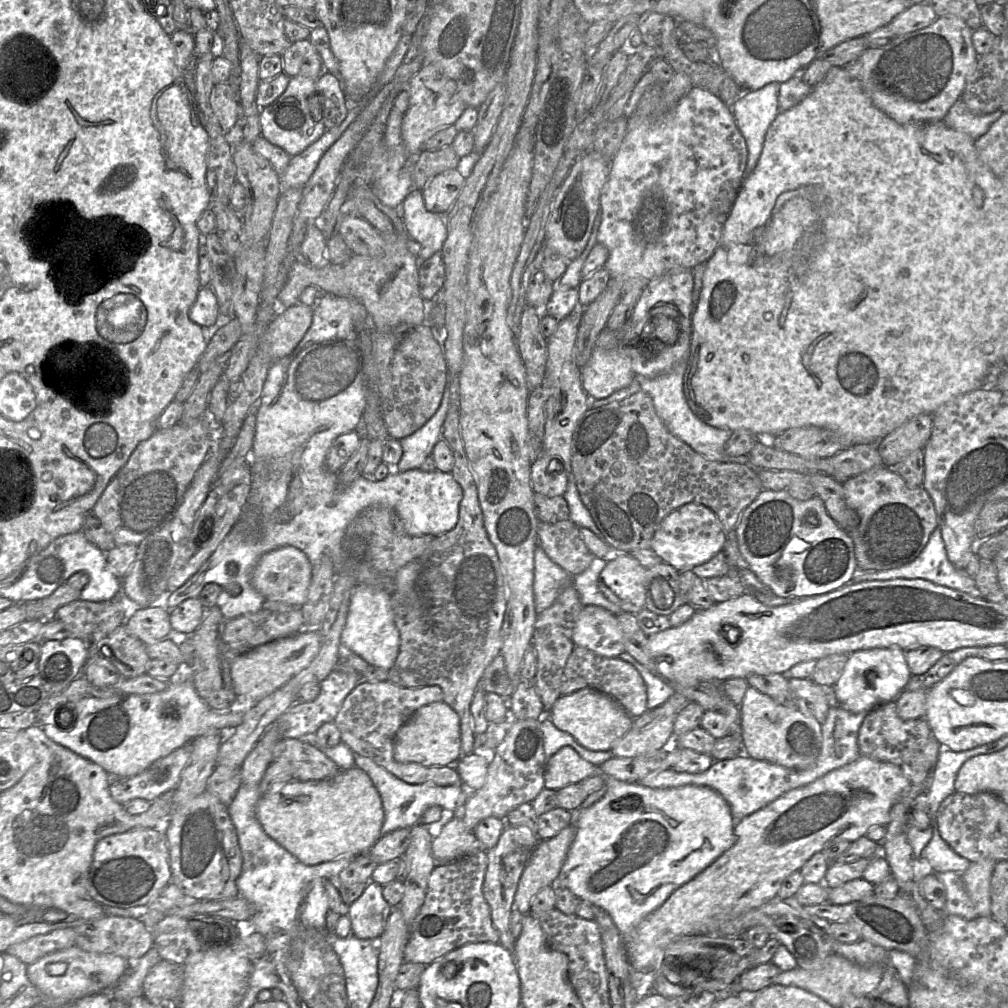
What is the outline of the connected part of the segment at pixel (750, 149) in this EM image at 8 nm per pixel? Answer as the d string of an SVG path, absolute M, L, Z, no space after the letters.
M771 82L758 90L745 91L731 106L736 124L747 146L743 180L755 169L766 133L779 114L779 86Z

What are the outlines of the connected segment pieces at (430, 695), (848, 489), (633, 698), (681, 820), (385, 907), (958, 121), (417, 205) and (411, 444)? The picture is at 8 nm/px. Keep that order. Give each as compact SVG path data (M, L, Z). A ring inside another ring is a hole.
M360 681L348 694L334 722L341 733L341 742L355 754L366 757L408 784L461 785L456 766L424 767L403 764L394 758L394 737L400 727L421 707L442 702L439 687L405 689L389 681L369 683Z
M885 466L848 478L842 486L847 505L860 518L857 529L849 534L854 545L857 571L896 569L920 555L938 526L933 502L922 486L909 487L893 469Z
M575 647L568 657L561 680L561 696L581 689L593 689L610 697L632 718L643 715L647 709L647 691L637 669L619 658L605 658L584 647Z
M563 747L547 761L544 773L544 788L558 791L568 785L578 784L584 779L592 776L599 776L604 779L607 789L606 794L600 801L591 807L572 811L572 825L575 828L575 838L567 852L567 856L559 876L555 883L553 883L551 886L553 886L554 889L558 886L564 886L570 889L579 899L588 900L599 908L604 909L609 913L622 936L625 937L625 935L631 935L639 923L649 914L658 909L675 890L696 877L699 873L711 865L718 857L720 857L725 851L734 845L735 820L731 815L730 807L725 799L718 792L709 787L685 785L676 788L653 789L643 786L639 782L620 781L613 777L605 776L599 766L593 765L590 762L582 759L580 755L571 747ZM629 796L632 796L632 803L639 803L637 807L628 807L628 805L624 802L625 798Z
M367 882L362 895L356 899L348 911L352 935L360 939L379 939L384 932L393 907L382 894L383 886L377 882Z
M960 97L949 109L942 122L976 140L1001 117L1002 113L1003 110L998 109L987 114L976 114L968 109Z
M413 189L398 209L408 235L418 244L419 262L442 251L447 237L444 215L426 209L420 190Z
M444 394L435 414L417 431L399 440L401 459L392 470L405 472L418 469L441 438L441 431L450 406L450 394Z

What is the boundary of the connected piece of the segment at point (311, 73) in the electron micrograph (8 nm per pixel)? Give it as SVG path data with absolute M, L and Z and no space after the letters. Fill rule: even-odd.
M309 39L293 42L281 55L283 73L289 77L317 79L323 72L321 57Z

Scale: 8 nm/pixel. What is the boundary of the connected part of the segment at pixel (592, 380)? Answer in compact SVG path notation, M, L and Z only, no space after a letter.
M604 329L597 338L589 360L581 369L582 388L590 399L599 400L629 386L635 378L631 360L618 350L618 335L614 331Z

